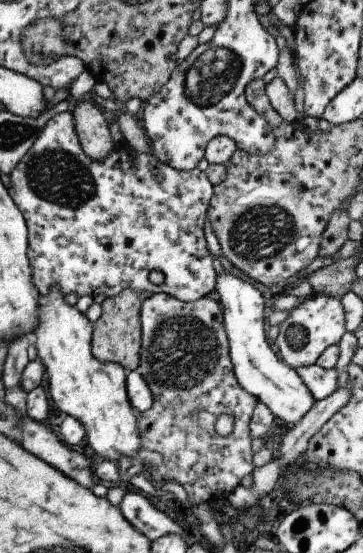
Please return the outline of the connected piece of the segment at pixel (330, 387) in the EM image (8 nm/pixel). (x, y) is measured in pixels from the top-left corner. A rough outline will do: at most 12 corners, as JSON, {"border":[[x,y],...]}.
{"border":[[315,363],[295,370],[316,401],[338,389],[336,368]]}

